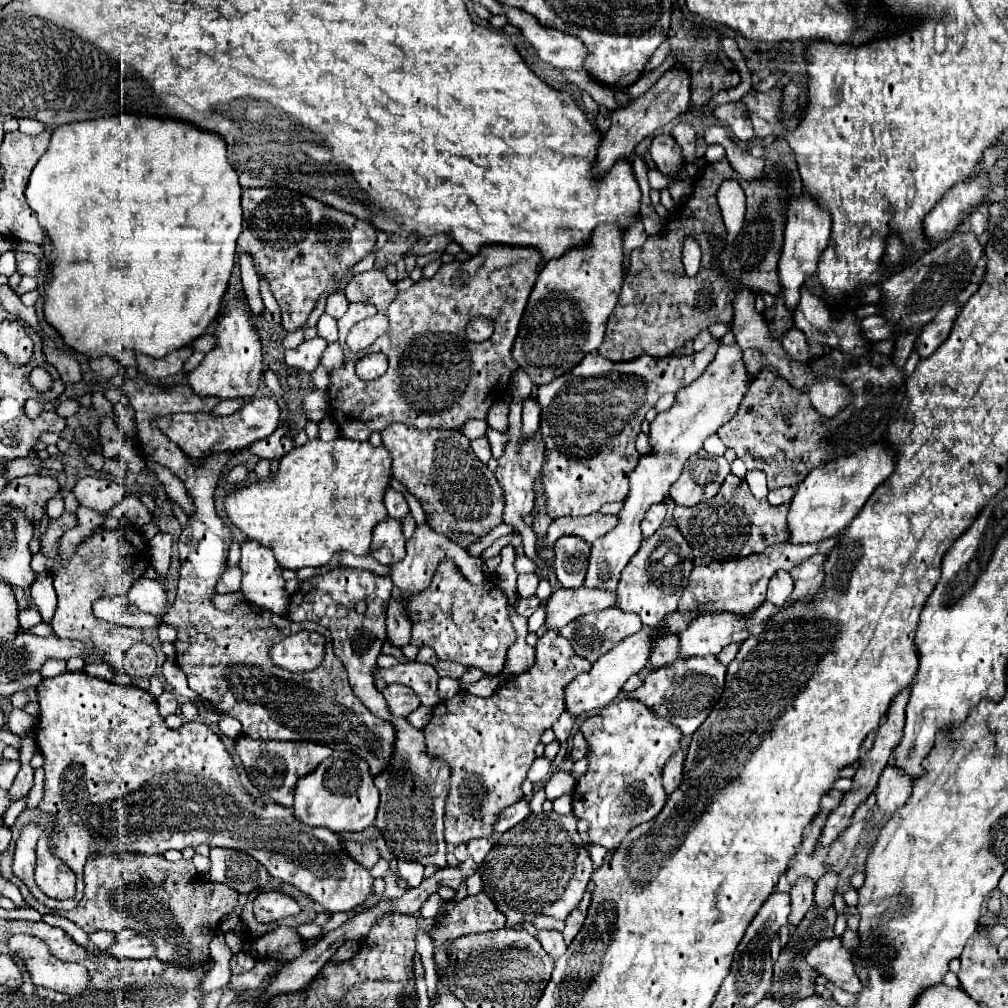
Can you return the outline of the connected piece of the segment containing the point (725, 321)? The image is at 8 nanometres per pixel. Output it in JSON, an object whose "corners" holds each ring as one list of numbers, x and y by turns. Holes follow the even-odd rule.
{"corners":[[728,159,716,161,716,163,708,163,700,175,694,179,694,191,688,197,688,201,680,207,674,209,674,213,668,219,670,229,658,233,658,235,650,235,646,239,646,243,638,249,632,251,630,255,630,269,626,273,624,285,622,285,622,295,618,299,616,309,612,311,610,319,608,319,608,329,602,341,602,347,598,347,598,353,610,361,634,361,642,355,650,355,650,357,666,357,672,355,674,349,682,347,686,341,692,341,698,337,698,333,702,329,708,329,714,323,722,323,722,325,732,325,734,321,734,297,738,295,740,289,750,289,752,293,770,293,770,295,778,295,780,293,780,281,778,281,778,259,780,259,780,251,782,251,782,235,784,235,784,223,786,223,786,209,788,209,788,201,780,201,782,193,780,189,780,181,778,175,774,173,772,179,766,177,762,181,742,181,740,175,730,167],[724,179,736,179,740,185,744,185,744,193,746,193,746,221,742,231,738,233,738,237,734,241,726,241,726,229,722,223,722,215,720,215,720,207,716,203,716,191,720,187,720,183],[686,235,696,237,696,241,702,247,702,263,700,263,700,271,694,277,688,277,684,273,684,265,682,265,682,241],[712,239,720,239,724,241,724,247,718,249,716,253,716,243],[724,259,732,259,738,261,736,269,722,269,722,261]]}

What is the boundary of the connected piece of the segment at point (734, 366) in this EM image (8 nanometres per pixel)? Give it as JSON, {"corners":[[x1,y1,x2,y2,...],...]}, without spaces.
{"corners":[[738,345,720,347,710,367,706,367,704,375,698,381,690,383,688,387,682,387,682,391,678,391,676,401,672,405,674,411,668,409,656,415,656,419,650,423,648,433,652,453,642,455,636,469,630,473,630,489,618,513,618,525,610,533,598,537,592,543,584,587,616,591,622,569,628,565,630,557,640,549,642,543,640,521,644,513,648,511,650,505,662,503,668,497,670,485,678,479,678,475,682,475,682,467,686,465,690,455,698,453,706,437,714,435,718,427,722,427,730,417,734,417,746,391,748,391,748,373,742,363,742,349]]}

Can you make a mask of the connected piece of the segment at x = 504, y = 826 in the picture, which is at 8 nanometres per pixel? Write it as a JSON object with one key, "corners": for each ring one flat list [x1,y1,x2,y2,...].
{"corners":[[522,797,518,803,506,807,506,811,502,811,502,815,496,821,496,831,504,833,504,831,512,829,514,825,518,825,526,817,528,817,528,799]]}

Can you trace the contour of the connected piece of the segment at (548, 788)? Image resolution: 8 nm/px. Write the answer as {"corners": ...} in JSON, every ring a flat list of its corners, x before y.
{"corners":[[554,771,554,775,544,783,544,791,546,791,546,799,554,801,564,793,572,793,576,785,576,779,568,773,568,771]]}

